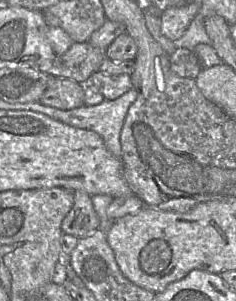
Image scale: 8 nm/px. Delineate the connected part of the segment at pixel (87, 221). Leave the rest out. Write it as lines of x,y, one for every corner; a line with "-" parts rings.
84,191
74,192
74,204
61,223
65,234
84,238
100,227
99,217
92,203
92,196

